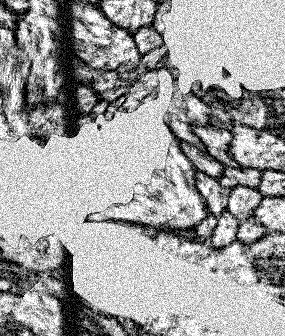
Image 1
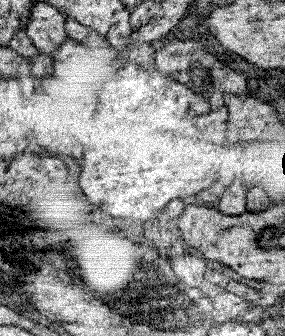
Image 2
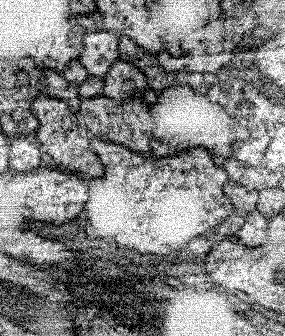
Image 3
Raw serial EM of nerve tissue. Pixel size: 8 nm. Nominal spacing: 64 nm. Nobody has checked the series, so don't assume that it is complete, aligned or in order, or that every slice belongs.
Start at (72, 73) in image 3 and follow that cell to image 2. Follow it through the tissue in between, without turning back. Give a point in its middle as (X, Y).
(21, 44)

